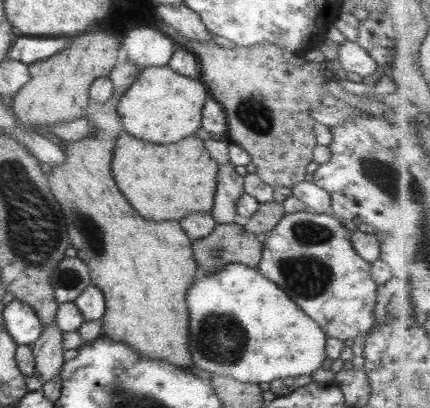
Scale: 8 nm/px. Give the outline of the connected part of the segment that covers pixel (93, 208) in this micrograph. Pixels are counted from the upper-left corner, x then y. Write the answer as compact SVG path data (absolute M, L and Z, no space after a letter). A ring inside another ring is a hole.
M129 59L121 64L115 64L109 74L114 90L110 98L103 104L97 105L88 100L87 110L83 119L93 127L93 132L83 140L60 142L65 153L63 164L51 166L47 176L49 191L57 207L61 209L61 220L67 227L69 244L76 250L76 257L85 263L89 269L89 280L104 296L105 311L100 319L102 323L101 337L126 345L145 356L149 360L159 360L172 365L187 373L199 374L193 367L187 342L189 342L189 316L185 303L185 290L193 282L195 276L195 261L191 253L191 240L185 231L179 227L177 220L153 221L145 220L139 213L125 202L117 188L111 174L111 159L113 156L113 143L121 129L121 120L115 112L118 99L125 94L129 85L137 78L140 68Z

